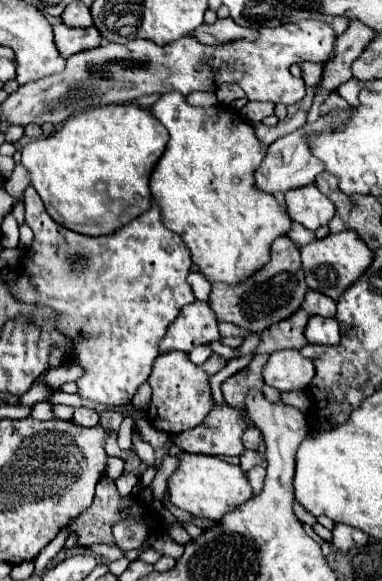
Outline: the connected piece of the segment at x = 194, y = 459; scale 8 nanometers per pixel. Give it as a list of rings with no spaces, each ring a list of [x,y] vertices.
[[[181,453],[179,469],[167,479],[171,501],[189,511],[195,517],[207,517],[221,521],[221,517],[233,511],[239,503],[245,503],[251,497],[251,485],[247,473],[239,465],[231,465],[213,455],[191,455]]]

